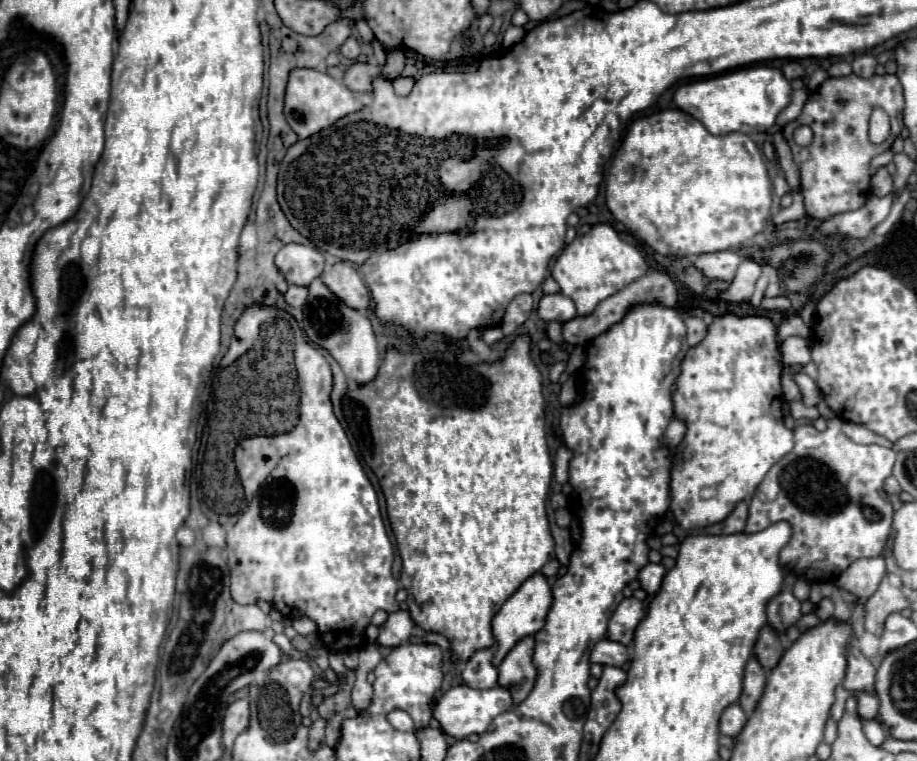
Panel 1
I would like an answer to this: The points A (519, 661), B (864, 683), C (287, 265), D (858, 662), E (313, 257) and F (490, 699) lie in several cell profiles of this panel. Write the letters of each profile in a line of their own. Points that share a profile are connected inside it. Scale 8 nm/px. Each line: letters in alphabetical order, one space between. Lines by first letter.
A
B D
C E
F

